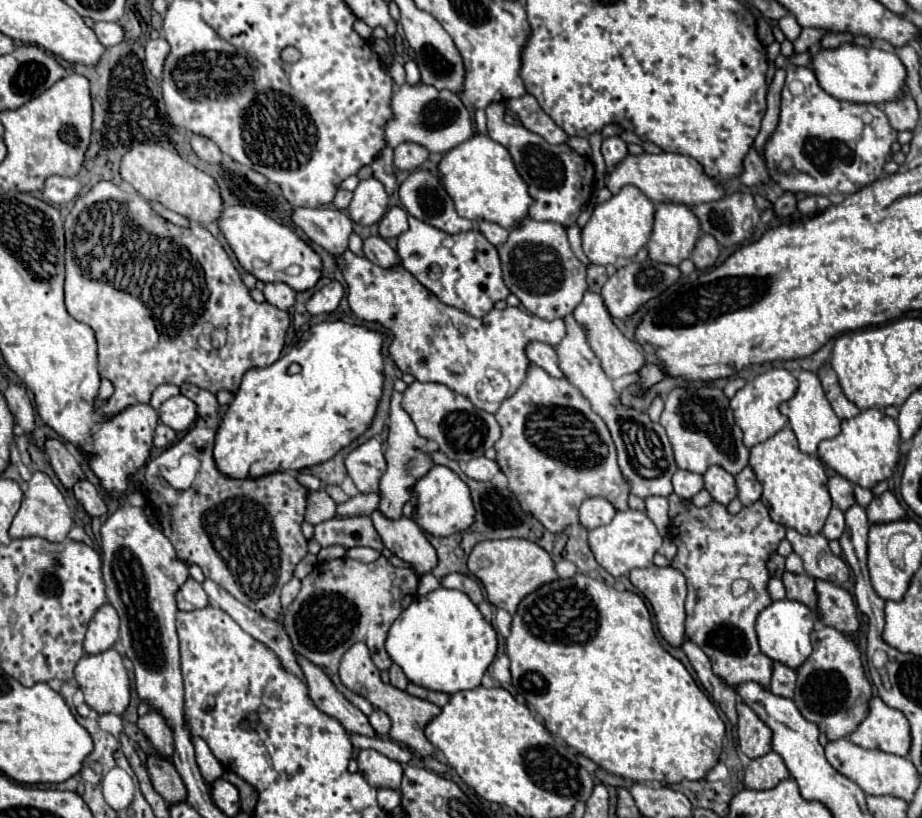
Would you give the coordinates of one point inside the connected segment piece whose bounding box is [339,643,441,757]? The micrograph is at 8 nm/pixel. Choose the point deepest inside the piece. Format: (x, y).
(409, 715)

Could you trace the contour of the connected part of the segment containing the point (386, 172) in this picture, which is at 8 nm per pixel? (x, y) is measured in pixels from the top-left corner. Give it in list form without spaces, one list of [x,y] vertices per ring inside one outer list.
[[[383,147],[373,163],[371,163],[371,169],[373,169],[373,177],[379,179],[383,185],[385,185],[385,191],[391,195],[399,185],[397,185],[397,179],[395,179],[395,169],[393,169],[393,149],[391,147]]]

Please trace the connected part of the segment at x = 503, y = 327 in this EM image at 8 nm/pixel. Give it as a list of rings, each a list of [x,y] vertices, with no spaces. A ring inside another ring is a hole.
[[[345,251],[345,255],[341,255],[341,263],[345,263],[341,271],[349,287],[347,297],[349,297],[351,311],[359,319],[377,321],[393,333],[393,343],[389,347],[389,353],[395,365],[403,373],[411,373],[421,383],[441,383],[441,385],[451,387],[453,391],[469,397],[475,407],[489,411],[489,413],[495,413],[499,409],[499,403],[503,403],[503,399],[513,395],[519,389],[519,385],[525,381],[525,375],[531,365],[531,361],[525,355],[527,345],[533,341],[541,341],[541,343],[555,347],[567,333],[563,319],[545,321],[519,307],[507,307],[503,311],[493,309],[489,315],[481,319],[473,319],[465,315],[463,311],[445,307],[445,303],[441,303],[433,293],[429,293],[429,289],[425,289],[403,267],[381,269],[369,259],[357,257],[351,251]]]

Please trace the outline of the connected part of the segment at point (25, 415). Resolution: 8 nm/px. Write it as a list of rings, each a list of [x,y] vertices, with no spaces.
[[[13,383],[5,391],[5,399],[7,399],[7,405],[9,405],[15,421],[25,431],[33,431],[35,429],[35,413],[33,413],[31,399],[27,395],[27,389],[23,389],[23,387],[19,387],[19,385]]]

